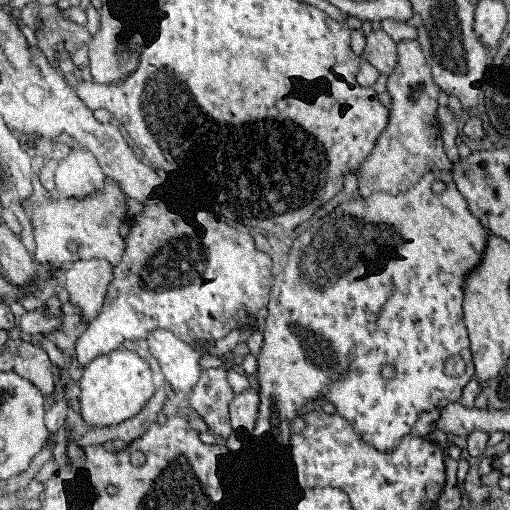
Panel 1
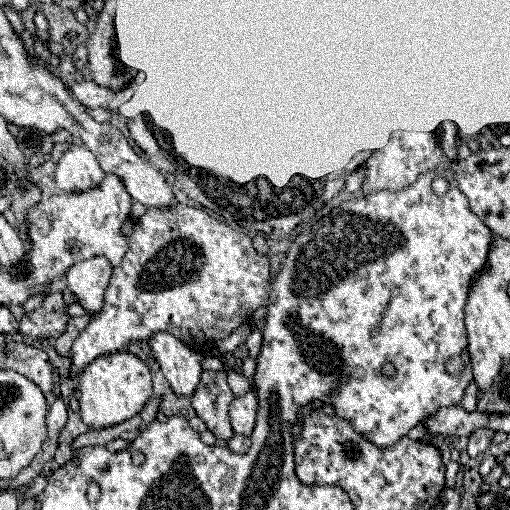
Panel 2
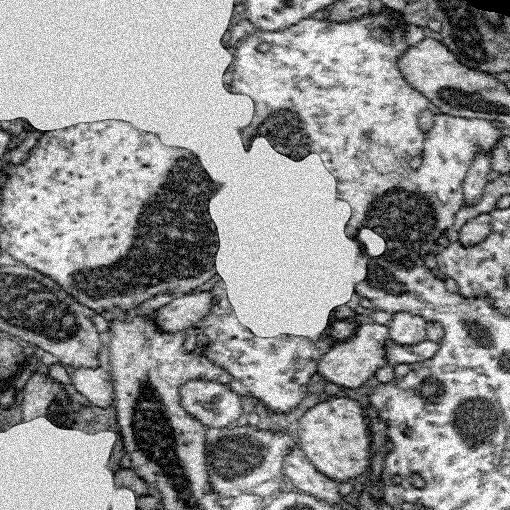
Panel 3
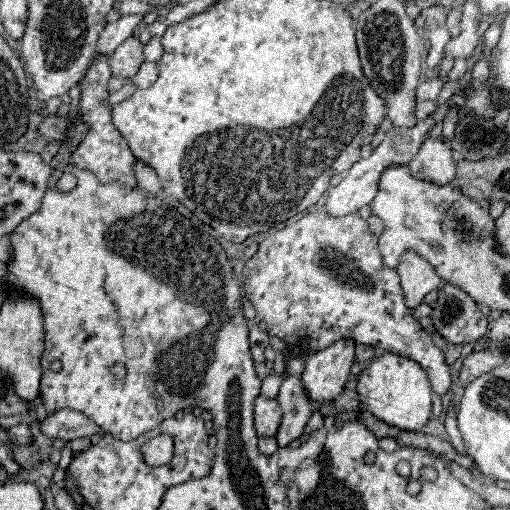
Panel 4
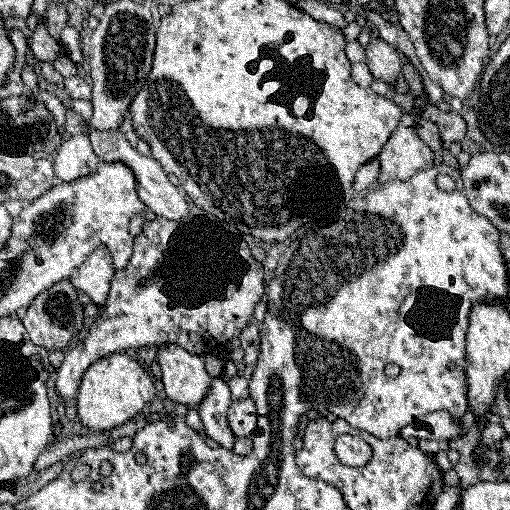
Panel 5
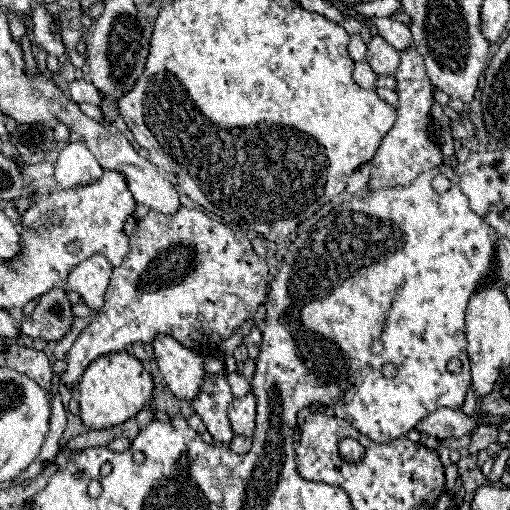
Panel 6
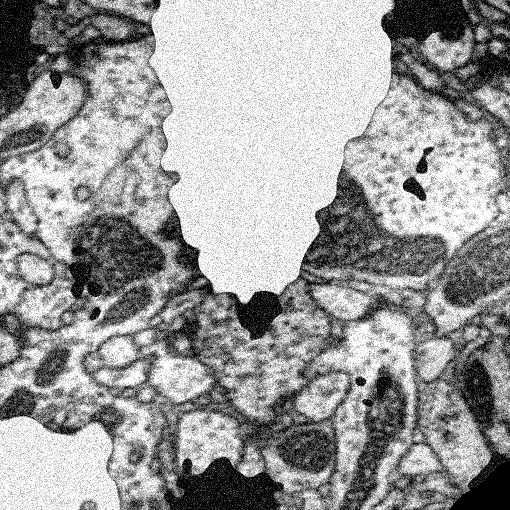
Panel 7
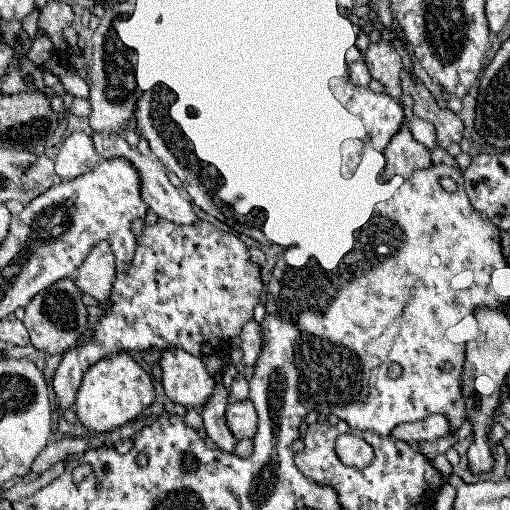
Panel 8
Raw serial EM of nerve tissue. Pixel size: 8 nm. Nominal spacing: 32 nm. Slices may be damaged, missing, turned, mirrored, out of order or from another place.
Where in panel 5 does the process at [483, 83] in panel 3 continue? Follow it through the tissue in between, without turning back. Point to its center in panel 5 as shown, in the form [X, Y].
[493, 341]

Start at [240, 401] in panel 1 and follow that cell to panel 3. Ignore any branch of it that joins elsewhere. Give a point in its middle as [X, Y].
[406, 328]

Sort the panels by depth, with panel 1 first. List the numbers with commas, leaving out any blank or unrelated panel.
1, 2, 6, 4, 5, 8, 7, 3

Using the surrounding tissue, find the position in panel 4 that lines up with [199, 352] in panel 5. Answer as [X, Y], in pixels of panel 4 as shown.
[310, 352]

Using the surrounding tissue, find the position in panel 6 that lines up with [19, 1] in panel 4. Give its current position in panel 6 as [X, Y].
[490, 1]

